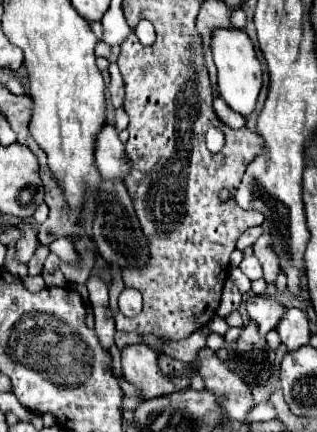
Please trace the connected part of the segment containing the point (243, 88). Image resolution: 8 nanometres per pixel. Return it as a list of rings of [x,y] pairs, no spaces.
[[[216,28],[216,30],[212,30],[210,50],[212,50],[212,58],[214,58],[216,68],[218,68],[218,92],[220,92],[220,96],[226,100],[226,104],[234,112],[238,112],[242,116],[252,114],[252,110],[256,106],[258,92],[262,88],[262,66],[256,60],[252,40],[248,38],[248,34],[244,30]]]

